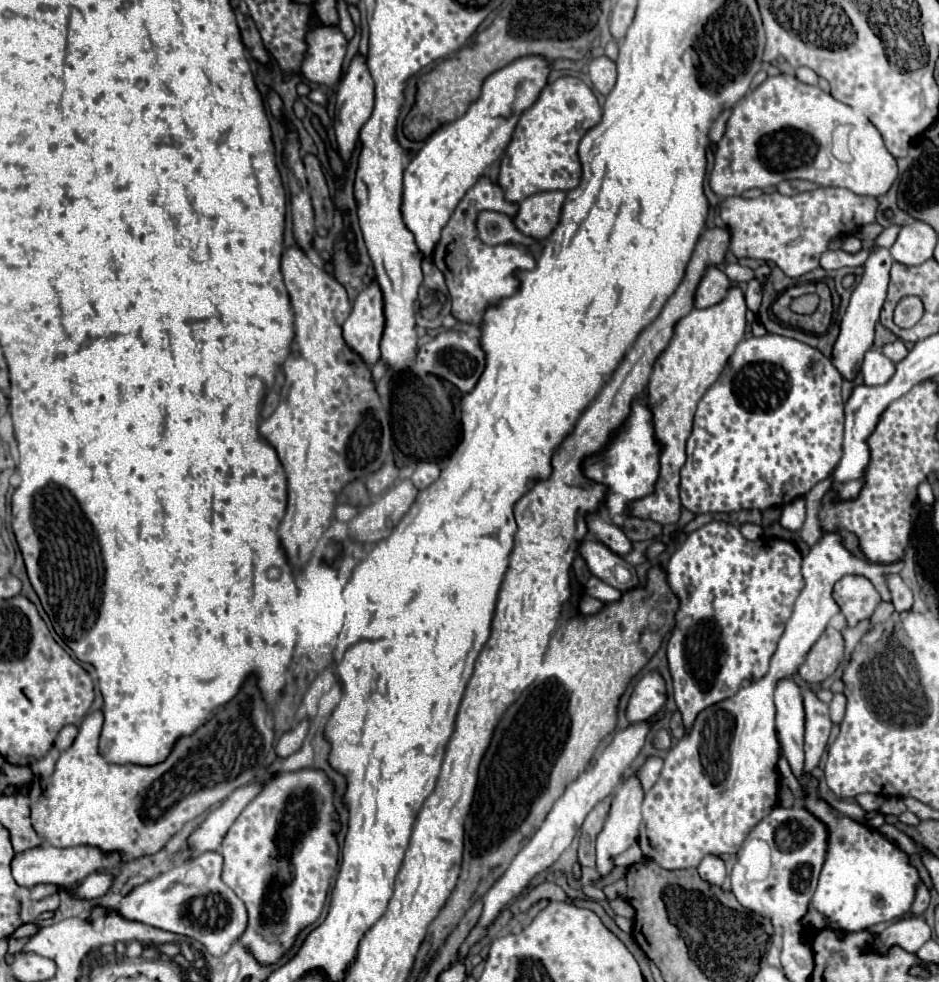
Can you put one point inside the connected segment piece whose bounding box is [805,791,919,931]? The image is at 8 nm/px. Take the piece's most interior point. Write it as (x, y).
(865, 880)

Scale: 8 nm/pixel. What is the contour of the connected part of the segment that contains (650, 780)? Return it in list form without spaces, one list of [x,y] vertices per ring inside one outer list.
[[[649,757],[649,759],[643,763],[643,767],[639,769],[639,773],[637,773],[637,775],[639,775],[641,785],[643,785],[643,789],[645,789],[645,791],[653,787],[655,779],[659,777],[661,767],[663,767],[663,759],[661,759],[661,757]]]

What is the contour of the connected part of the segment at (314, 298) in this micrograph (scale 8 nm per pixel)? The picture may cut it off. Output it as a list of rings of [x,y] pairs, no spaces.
[[[291,247],[283,253],[281,273],[295,317],[295,337],[291,343],[291,351],[283,363],[285,403],[279,403],[275,413],[261,423],[259,435],[277,451],[277,457],[285,469],[289,497],[287,513],[279,525],[279,541],[293,571],[301,571],[307,567],[319,537],[333,521],[333,509],[341,489],[347,483],[357,481],[359,477],[367,477],[383,467],[391,451],[391,427],[387,411],[377,393],[371,367],[345,343],[341,335],[341,327],[351,313],[351,303],[345,287],[325,269],[315,267],[299,247]]]

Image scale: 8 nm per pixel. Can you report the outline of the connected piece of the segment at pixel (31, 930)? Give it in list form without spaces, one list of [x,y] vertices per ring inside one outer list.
[[[23,923],[23,925],[19,925],[9,937],[11,937],[11,939],[29,939],[29,937],[33,937],[37,931],[39,931],[39,927],[37,927],[35,923]]]

